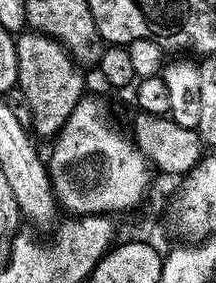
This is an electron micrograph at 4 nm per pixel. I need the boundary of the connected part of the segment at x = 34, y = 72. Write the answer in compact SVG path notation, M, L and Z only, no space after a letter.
M22 32L17 35L16 64L17 89L24 92L24 100L28 100L28 108L32 108L33 133L39 139L53 139L66 127L66 122L74 109L83 105L82 93L86 90L86 78L82 75L83 67L61 42L48 34L37 32Z

